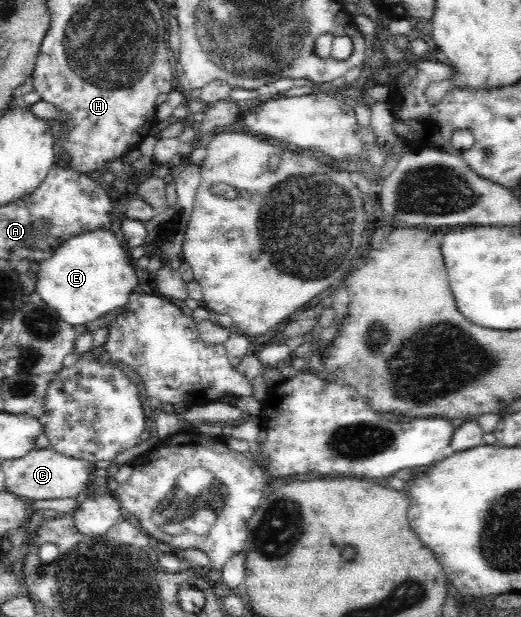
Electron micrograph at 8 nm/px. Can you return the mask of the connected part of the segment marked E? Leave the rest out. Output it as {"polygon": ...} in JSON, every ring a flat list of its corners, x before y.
{"polygon":[[92,230,68,238,52,255,39,263,36,274,35,298,58,311,62,320,70,325,82,325,94,321,128,301,128,295,138,283,135,266,128,250,111,230]]}

